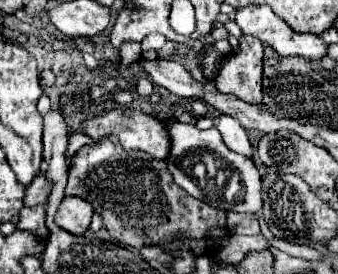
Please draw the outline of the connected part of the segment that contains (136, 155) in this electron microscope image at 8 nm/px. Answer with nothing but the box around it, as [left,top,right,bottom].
[66,135,226,249]

